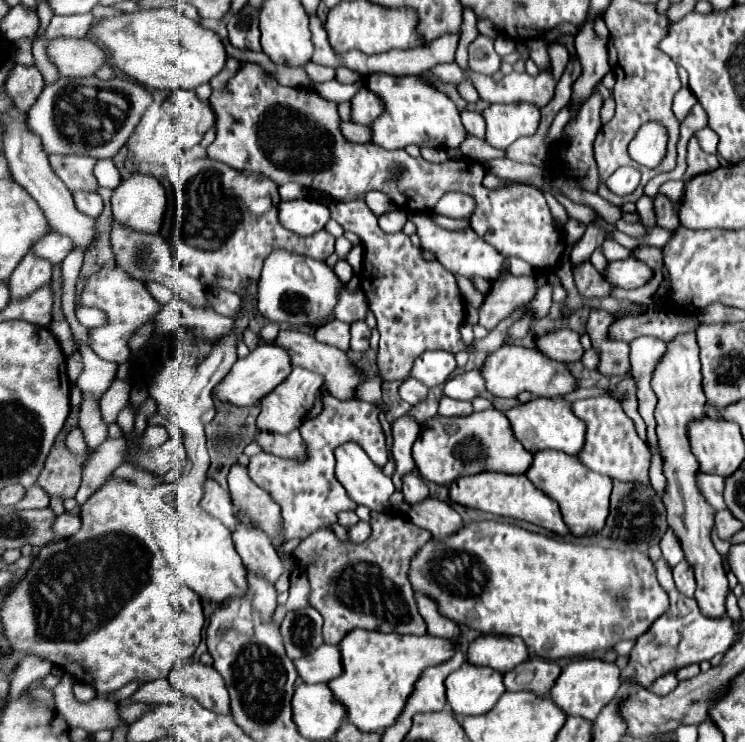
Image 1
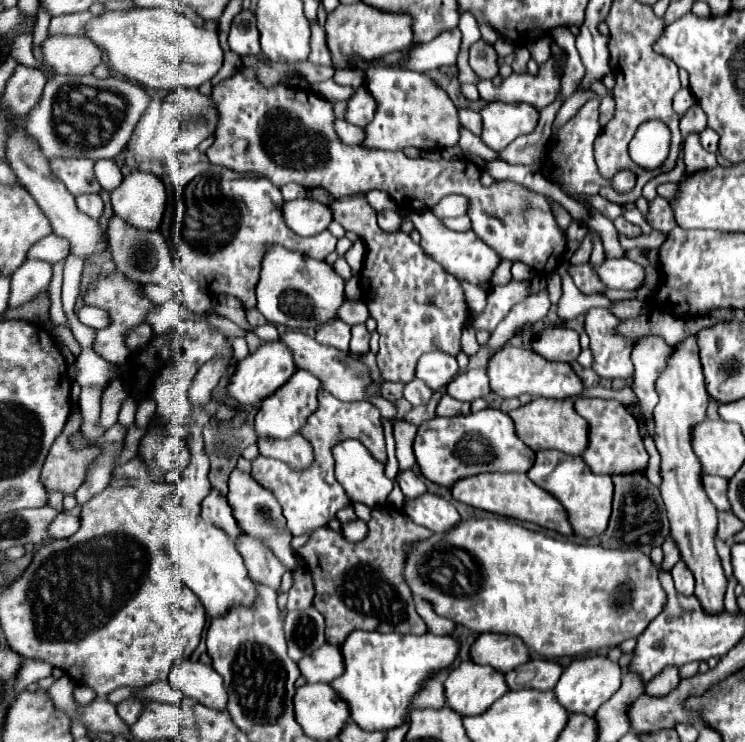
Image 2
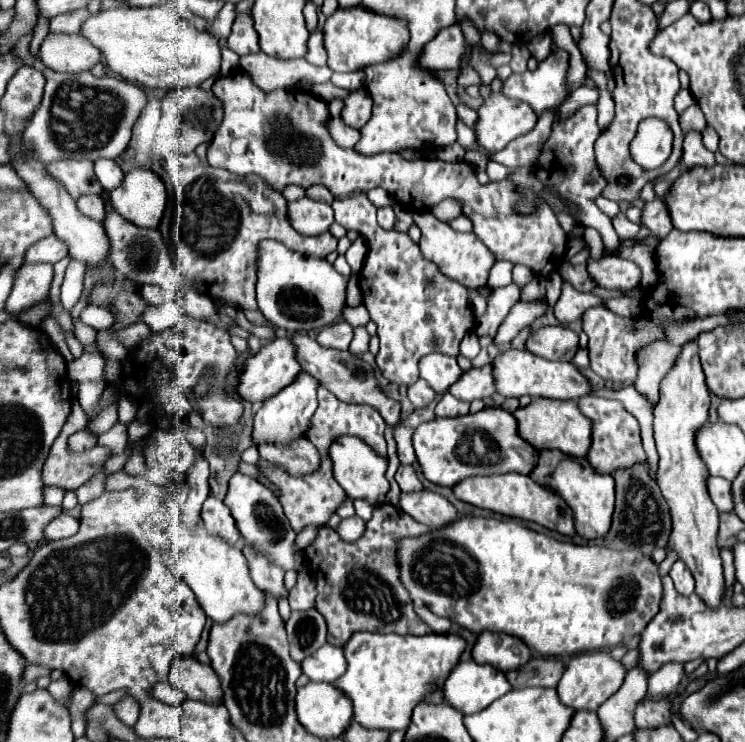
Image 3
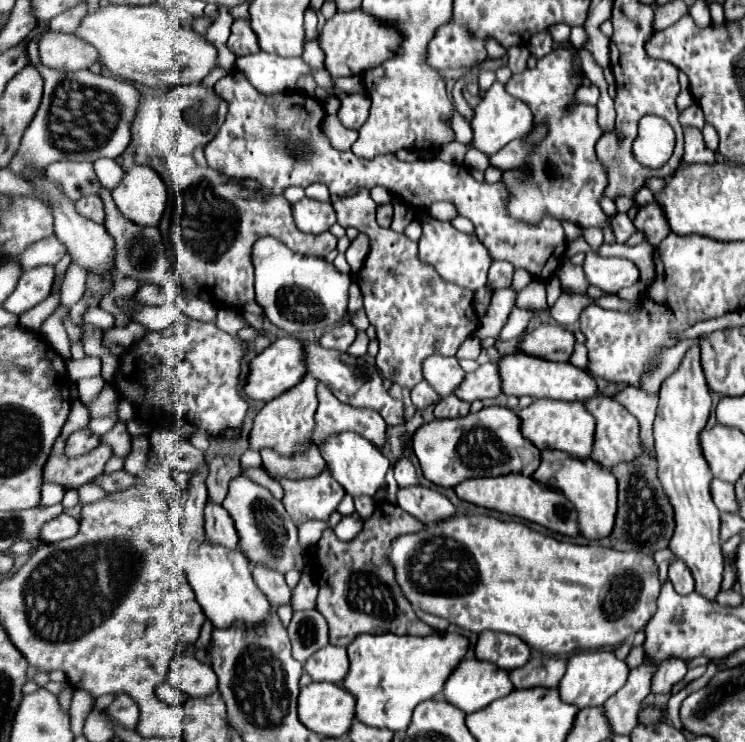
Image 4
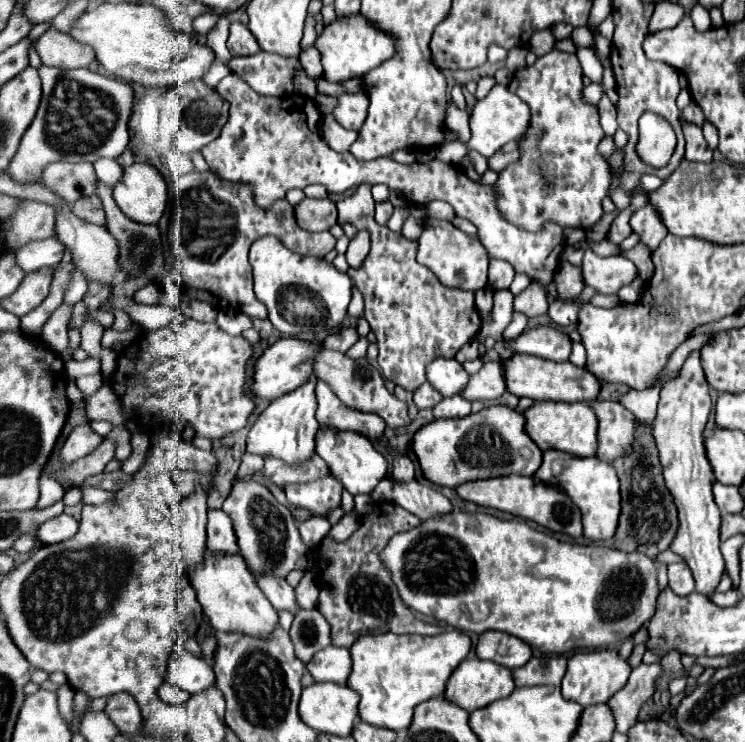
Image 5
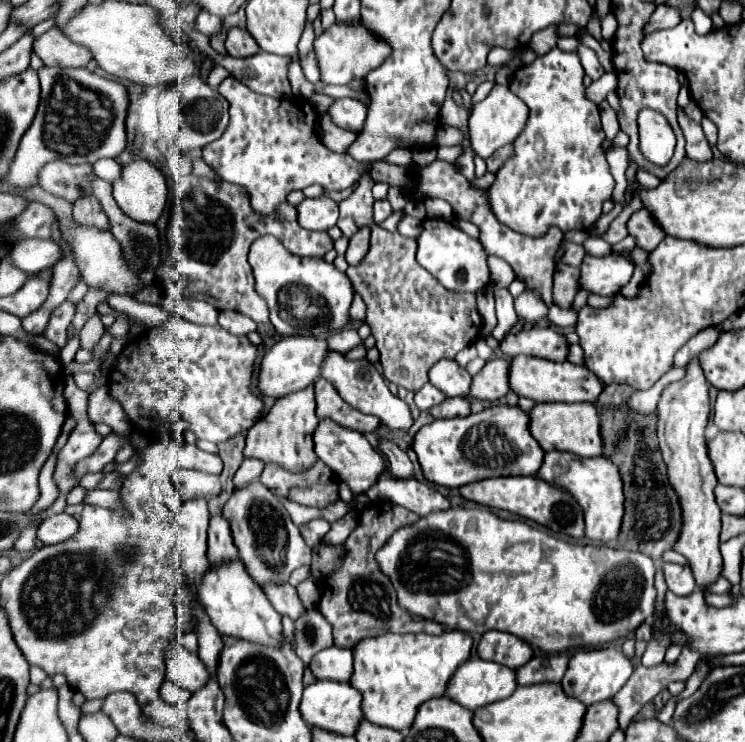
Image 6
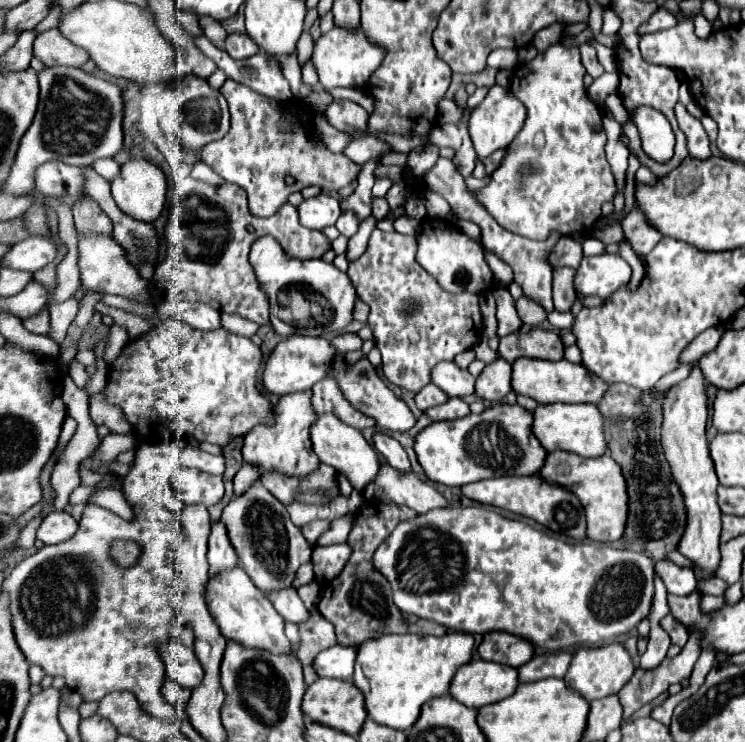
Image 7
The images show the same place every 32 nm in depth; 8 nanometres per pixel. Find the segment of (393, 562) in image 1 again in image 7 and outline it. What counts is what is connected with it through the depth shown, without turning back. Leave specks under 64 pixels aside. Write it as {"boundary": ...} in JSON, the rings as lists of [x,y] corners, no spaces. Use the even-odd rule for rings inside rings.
{"boundary":[[[364,504],[356,516],[356,524],[348,536],[348,546],[352,548],[352,554],[342,568],[340,576],[336,576],[324,590],[318,610],[320,614],[332,622],[336,630],[336,640],[340,646],[358,646],[364,640],[378,638],[382,634],[396,634],[396,632],[412,632],[412,634],[432,634],[432,636],[442,636],[446,632],[444,626],[432,624],[426,620],[418,620],[414,624],[404,622],[404,616],[400,608],[396,608],[392,600],[392,588],[388,588],[388,580],[376,572],[372,564],[372,556],[382,544],[392,528],[396,524],[416,518],[416,512],[410,508],[398,506],[398,504]]]}

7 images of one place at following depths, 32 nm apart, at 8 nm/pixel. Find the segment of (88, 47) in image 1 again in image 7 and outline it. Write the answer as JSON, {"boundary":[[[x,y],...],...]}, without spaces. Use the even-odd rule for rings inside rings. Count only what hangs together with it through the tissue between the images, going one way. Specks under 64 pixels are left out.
{"boundary":[[[58,28],[46,30],[34,40],[34,56],[44,62],[44,66],[84,66],[90,56],[84,48],[76,48],[68,38],[60,34]]]}

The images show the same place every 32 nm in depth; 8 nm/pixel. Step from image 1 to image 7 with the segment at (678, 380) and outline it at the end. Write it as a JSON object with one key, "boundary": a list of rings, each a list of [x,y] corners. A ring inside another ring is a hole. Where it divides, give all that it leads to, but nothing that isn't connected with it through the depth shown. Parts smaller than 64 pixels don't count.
{"boundary":[[[694,364],[690,376],[664,392],[662,398],[662,428],[660,442],[664,448],[664,456],[672,468],[672,480],[678,484],[680,492],[684,492],[684,508],[688,508],[688,520],[684,528],[684,536],[680,538],[678,552],[684,554],[692,562],[692,570],[696,580],[710,580],[716,576],[720,566],[720,508],[716,502],[716,486],[718,478],[714,472],[712,458],[708,454],[706,442],[706,422],[708,422],[708,396],[706,396],[706,380],[700,368]]]}

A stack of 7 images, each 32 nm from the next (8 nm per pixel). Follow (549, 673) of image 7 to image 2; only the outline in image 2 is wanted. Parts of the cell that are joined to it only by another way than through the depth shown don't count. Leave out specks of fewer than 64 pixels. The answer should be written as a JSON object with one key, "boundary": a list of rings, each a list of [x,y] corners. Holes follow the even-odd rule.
{"boundary":[[[532,658],[526,664],[514,668],[506,674],[506,684],[510,690],[534,688],[534,690],[552,690],[562,674],[562,666],[554,660]]]}

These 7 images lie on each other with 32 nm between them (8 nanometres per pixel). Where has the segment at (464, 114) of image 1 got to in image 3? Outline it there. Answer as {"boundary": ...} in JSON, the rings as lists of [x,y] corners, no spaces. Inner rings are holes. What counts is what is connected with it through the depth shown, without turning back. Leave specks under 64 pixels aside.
{"boundary":[[[461,102],[456,106],[457,115],[467,126],[475,130],[475,124],[478,119],[476,111],[472,110],[465,103]]]}

